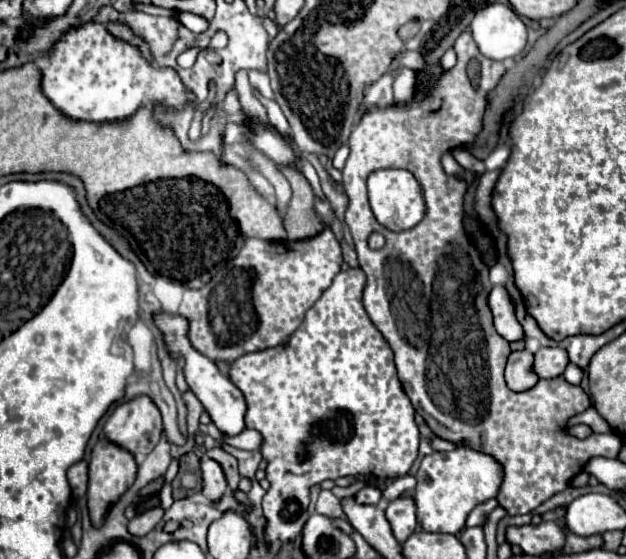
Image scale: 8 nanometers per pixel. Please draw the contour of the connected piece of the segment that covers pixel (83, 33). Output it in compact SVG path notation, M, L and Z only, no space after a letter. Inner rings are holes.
M87 23L79 29L71 29L61 37L61 41L49 51L49 67L43 69L43 81L41 81L43 93L51 99L51 103L65 113L71 119L77 121L97 121L97 123L111 123L119 119L131 117L141 105L171 105L171 107L183 107L189 99L193 99L179 75L173 69L159 69L147 63L135 47L131 47L125 41L117 41L101 23Z

